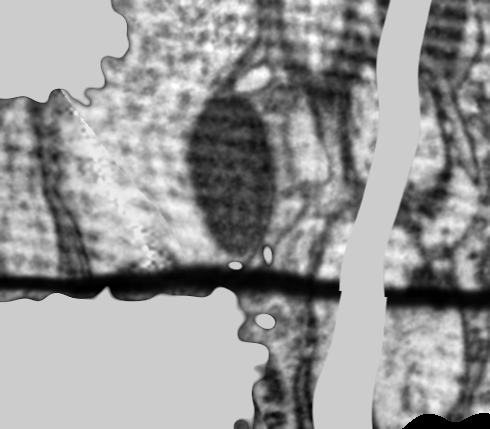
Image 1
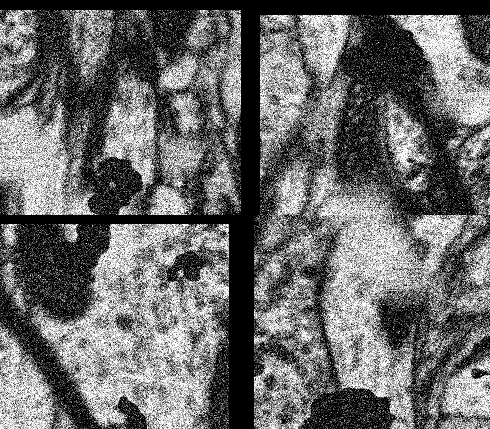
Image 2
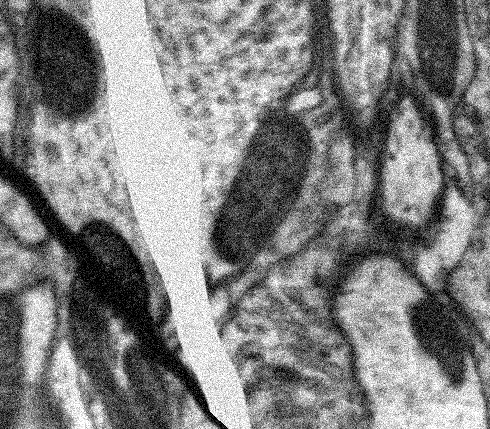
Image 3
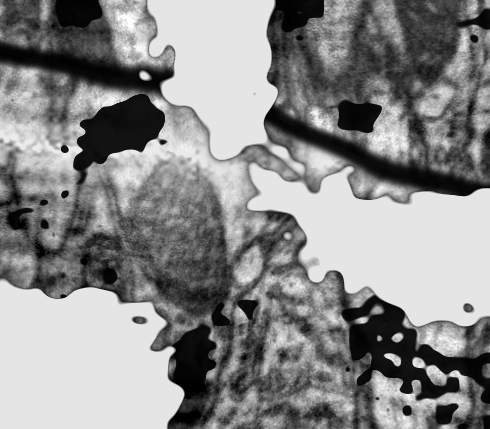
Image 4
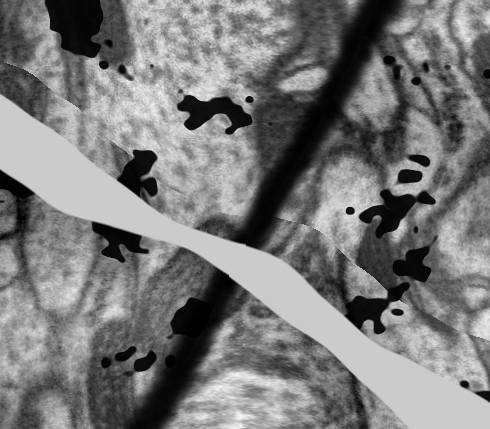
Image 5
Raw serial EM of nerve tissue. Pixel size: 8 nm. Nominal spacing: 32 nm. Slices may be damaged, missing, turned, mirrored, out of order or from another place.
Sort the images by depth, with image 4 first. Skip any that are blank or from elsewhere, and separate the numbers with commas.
4, 2, 5, 1, 3

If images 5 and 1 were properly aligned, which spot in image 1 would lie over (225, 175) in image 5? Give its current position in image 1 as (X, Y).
(154, 168)

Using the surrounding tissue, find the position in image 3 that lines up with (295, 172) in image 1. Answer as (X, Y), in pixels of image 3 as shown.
(319, 189)

